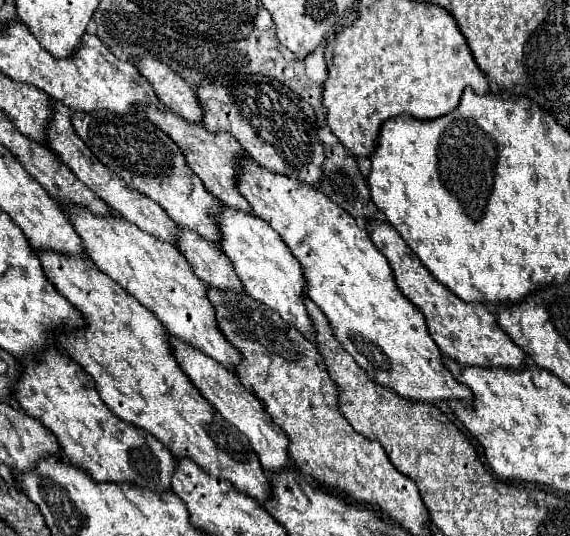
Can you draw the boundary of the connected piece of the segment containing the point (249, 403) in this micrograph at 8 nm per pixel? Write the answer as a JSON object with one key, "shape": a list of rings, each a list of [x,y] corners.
{"shape":[[[169,335],[169,345],[173,347],[173,357],[179,363],[179,367],[189,375],[189,379],[193,381],[193,385],[199,389],[199,393],[203,393],[203,397],[229,421],[233,423],[249,441],[251,447],[255,449],[255,453],[259,455],[259,461],[263,465],[263,469],[267,473],[273,473],[277,469],[283,469],[289,465],[289,455],[287,455],[287,443],[289,439],[281,433],[281,429],[273,423],[273,419],[265,413],[261,401],[249,393],[239,381],[237,377],[225,369],[219,361],[207,357],[203,351],[199,351],[193,345],[183,343],[181,339],[177,339],[175,335]]]}

